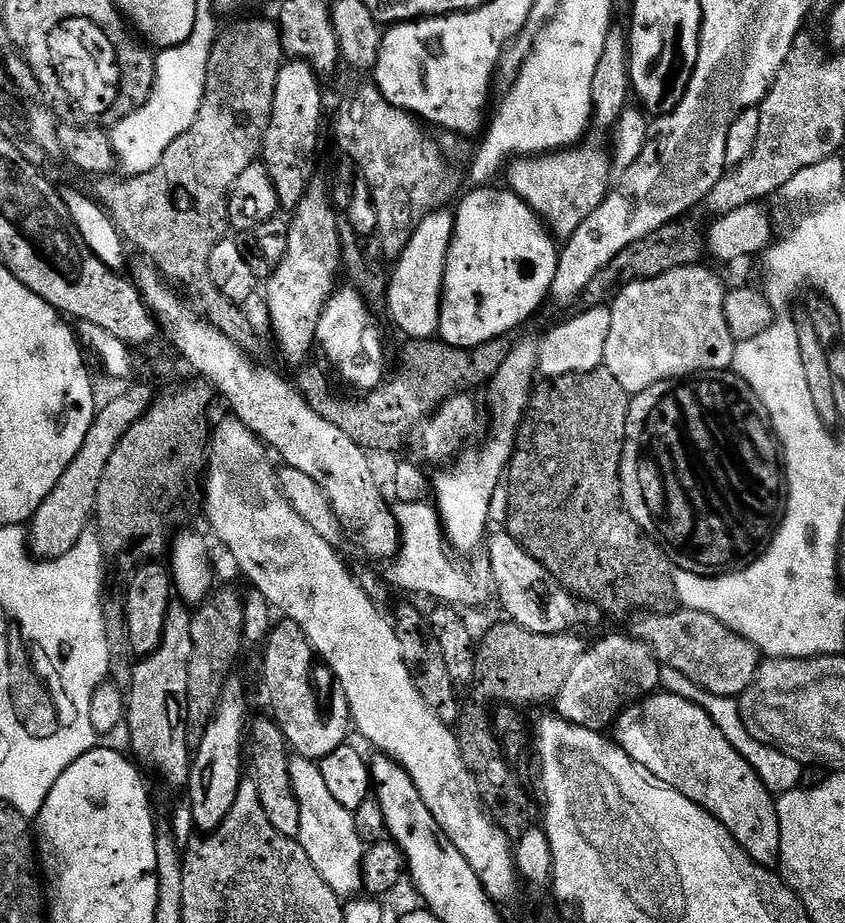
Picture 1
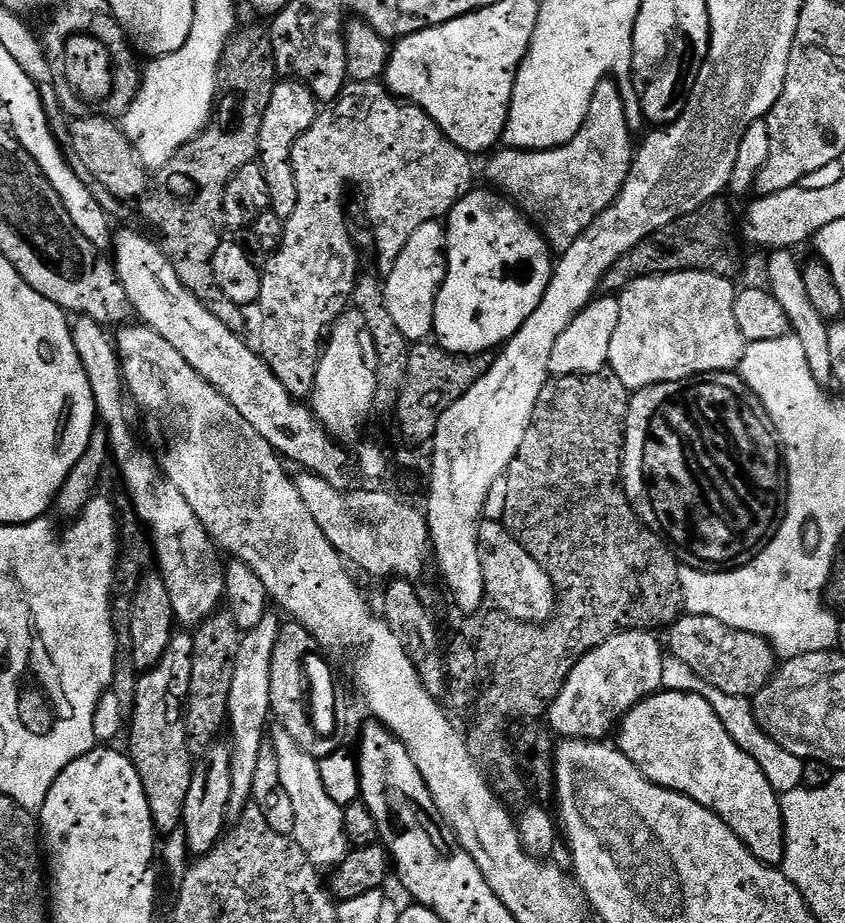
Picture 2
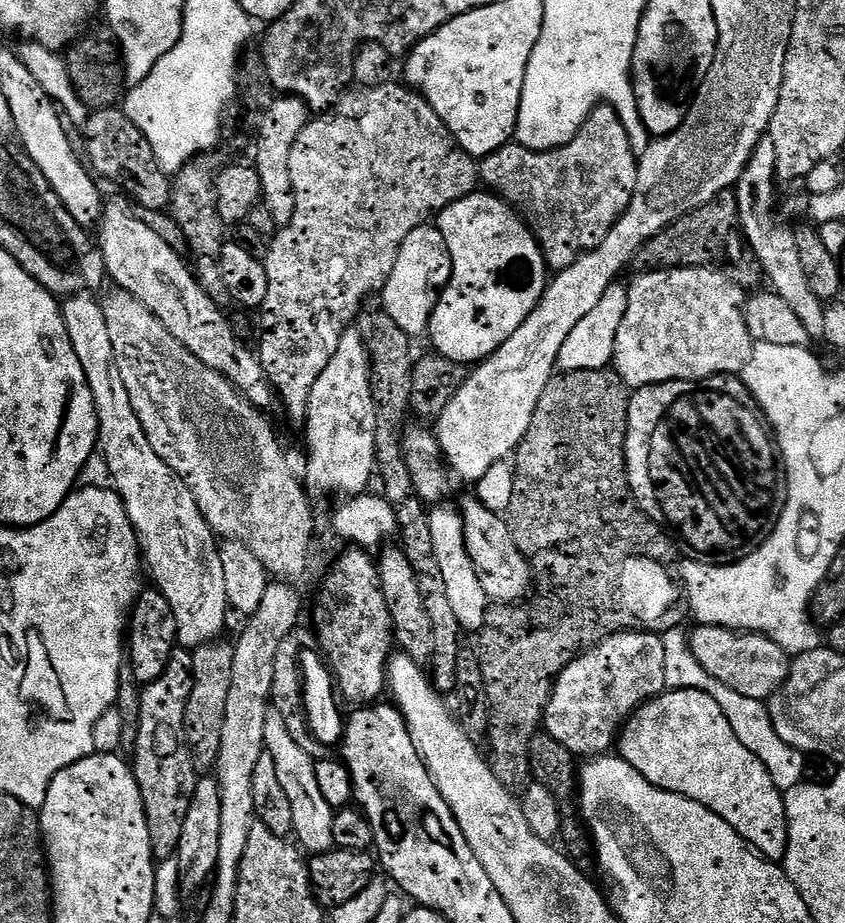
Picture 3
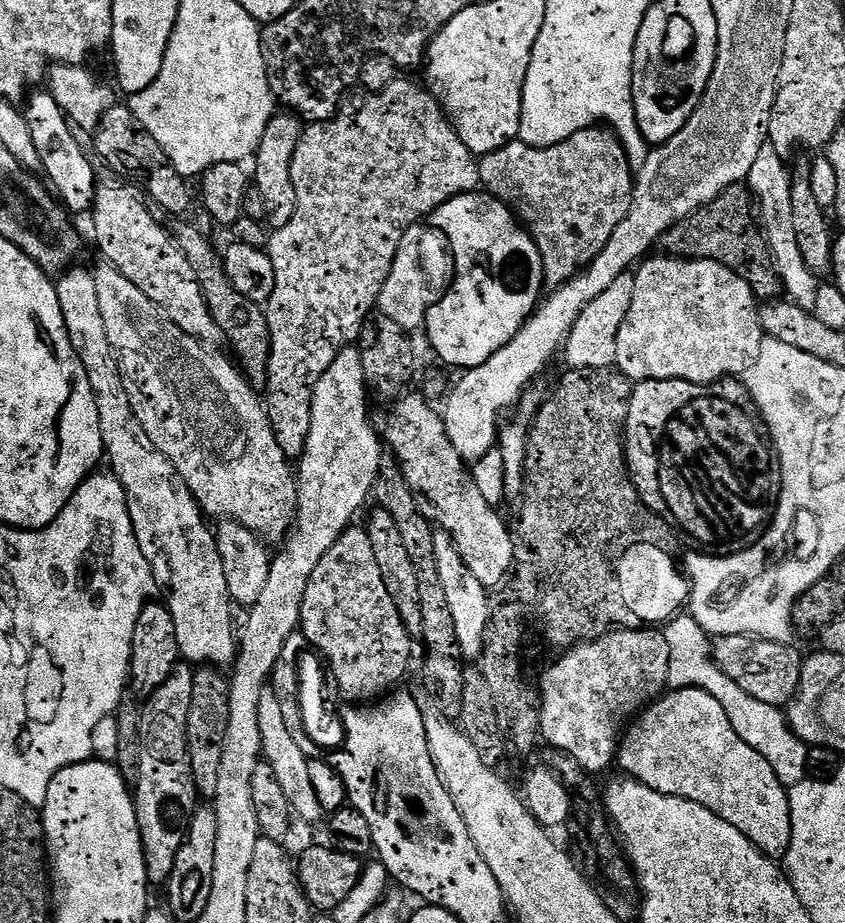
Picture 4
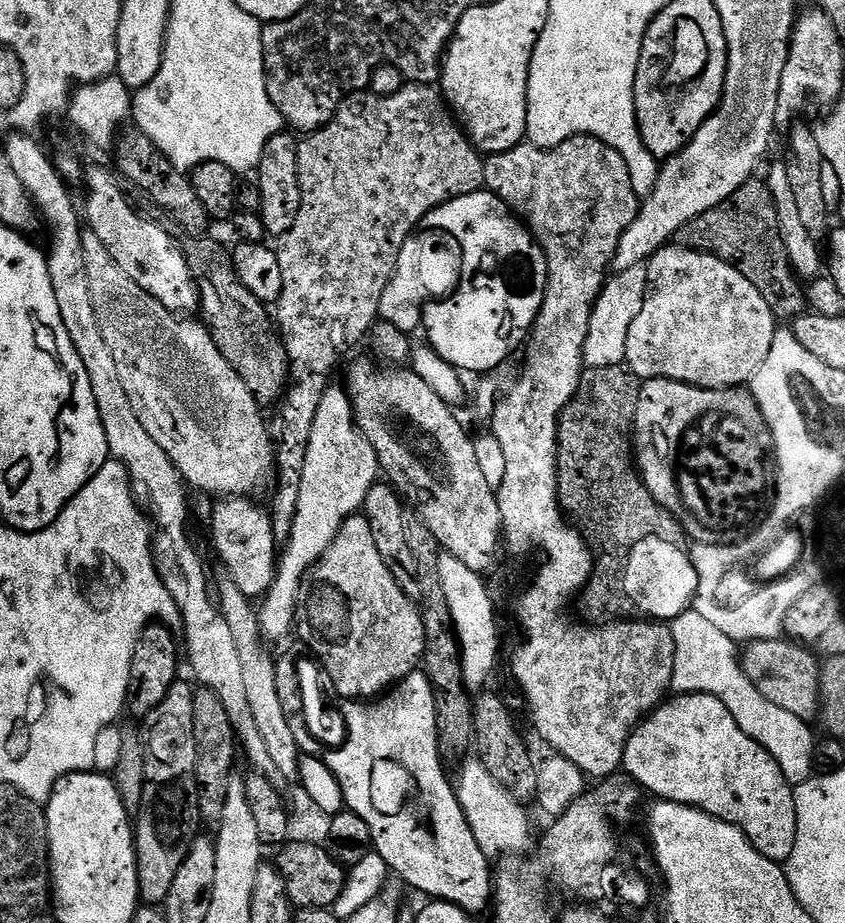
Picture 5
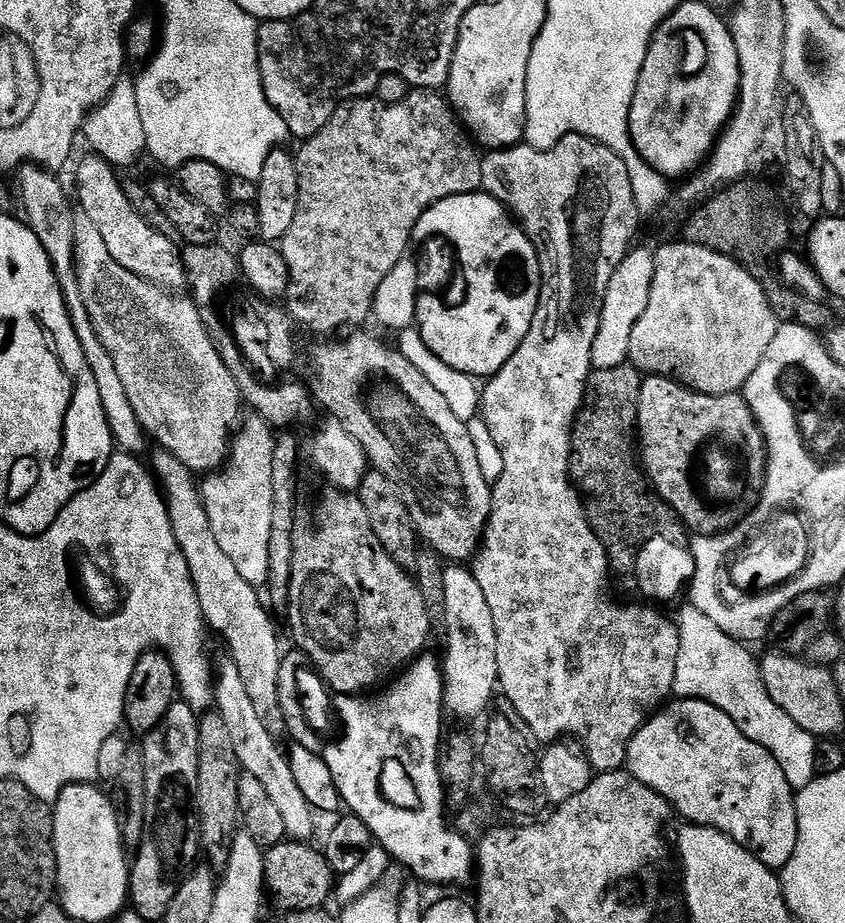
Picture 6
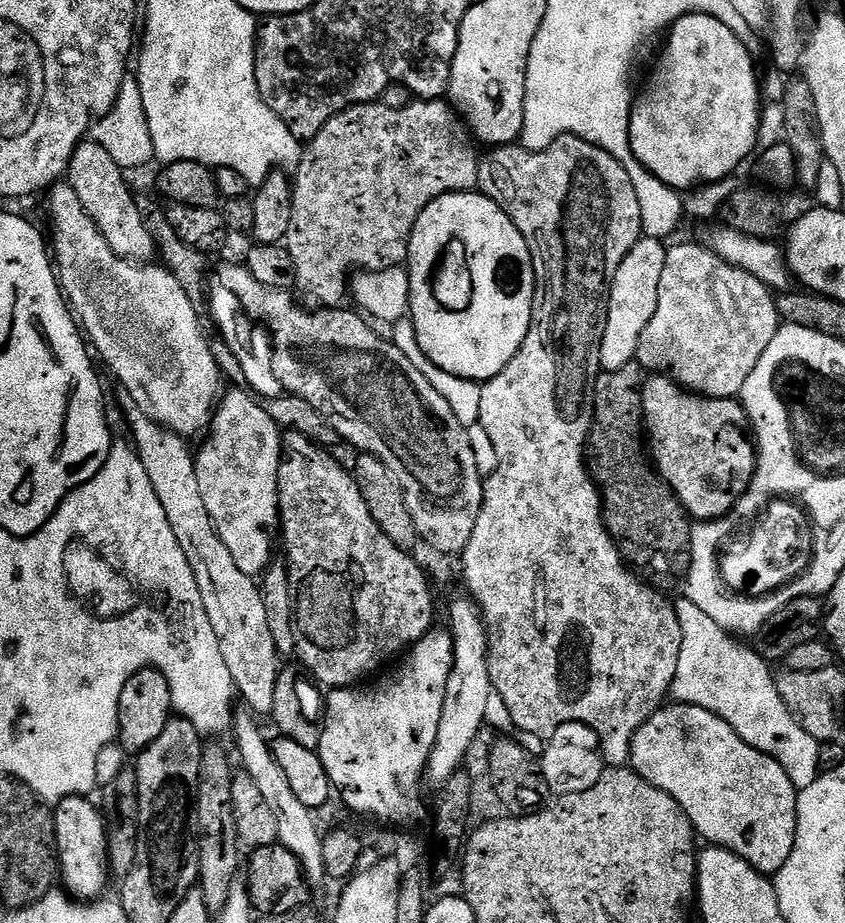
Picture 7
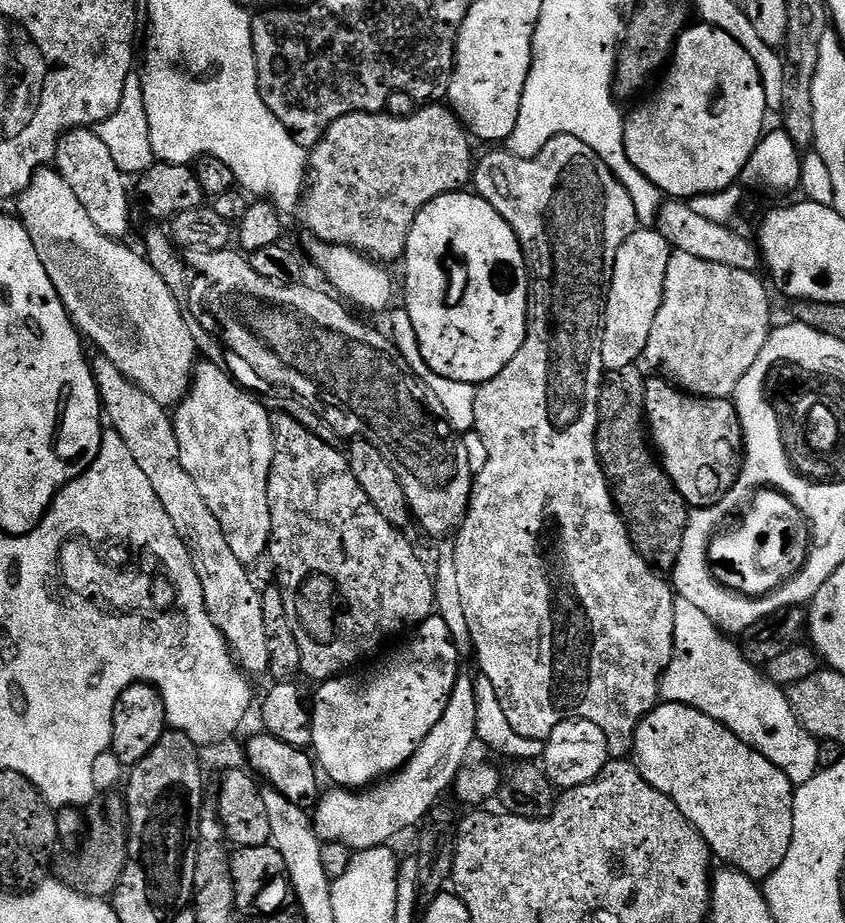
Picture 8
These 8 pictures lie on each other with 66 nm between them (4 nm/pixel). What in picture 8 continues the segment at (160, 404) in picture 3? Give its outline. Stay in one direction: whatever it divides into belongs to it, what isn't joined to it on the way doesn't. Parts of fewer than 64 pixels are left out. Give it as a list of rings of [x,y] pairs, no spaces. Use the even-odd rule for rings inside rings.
[[[49,166],[40,169],[32,176],[30,186],[18,197],[20,212],[18,218],[30,234],[30,242],[34,242],[34,250],[38,250],[38,258],[42,266],[46,266],[46,274],[50,274],[50,282],[58,290],[61,302],[68,316],[76,325],[77,332],[89,345],[97,348],[103,359],[114,362],[118,370],[130,381],[137,384],[154,402],[165,406],[175,406],[188,395],[192,387],[194,369],[198,363],[196,357],[196,340],[188,329],[188,320],[176,301],[173,285],[162,282],[158,278],[154,266],[145,260],[139,251],[127,248],[127,243],[111,240],[94,222],[90,222],[90,214],[82,210],[82,202],[78,202],[74,190],[56,171]]]

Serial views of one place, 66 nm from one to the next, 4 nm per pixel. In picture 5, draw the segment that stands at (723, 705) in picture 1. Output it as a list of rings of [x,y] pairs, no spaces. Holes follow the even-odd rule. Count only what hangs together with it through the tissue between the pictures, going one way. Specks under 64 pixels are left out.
[[[687,610],[670,624],[674,638],[674,674],[672,688],[677,693],[701,692],[718,698],[734,714],[734,722],[742,726],[742,734],[754,738],[778,762],[778,770],[795,786],[811,780],[814,775],[812,763],[816,760],[816,740],[812,737],[809,721],[774,706],[758,690],[750,678],[746,678],[744,667],[740,664],[737,641],[730,639],[712,622],[706,622],[702,614]]]

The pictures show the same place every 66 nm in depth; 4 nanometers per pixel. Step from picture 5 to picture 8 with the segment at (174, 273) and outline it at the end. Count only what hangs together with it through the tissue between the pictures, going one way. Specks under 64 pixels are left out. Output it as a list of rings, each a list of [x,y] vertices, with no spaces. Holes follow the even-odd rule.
[[[76,128],[73,132],[68,132],[58,143],[56,143],[56,158],[54,167],[65,182],[70,186],[70,190],[74,190],[78,202],[82,202],[82,210],[86,210],[86,214],[90,214],[90,222],[94,222],[94,226],[98,226],[98,230],[102,230],[102,234],[106,234],[111,240],[123,241],[124,235],[128,232],[132,220],[128,217],[128,196],[130,200],[130,188],[124,185],[126,180],[125,173],[118,170],[118,166],[114,166],[114,157],[110,154],[110,150],[102,142],[102,138],[98,138],[98,134],[92,128]]]

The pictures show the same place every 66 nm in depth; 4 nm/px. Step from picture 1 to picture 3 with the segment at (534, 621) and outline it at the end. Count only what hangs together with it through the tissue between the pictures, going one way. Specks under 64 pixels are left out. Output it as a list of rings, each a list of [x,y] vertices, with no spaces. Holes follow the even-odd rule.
[[[471,498],[465,502],[464,506],[462,505],[462,515],[466,550],[469,551],[470,560],[474,564],[478,578],[481,579],[482,589],[488,595],[489,601],[501,604],[515,604],[523,601],[533,587],[533,571],[526,557],[514,544],[507,519],[501,514],[488,510],[477,498]]]

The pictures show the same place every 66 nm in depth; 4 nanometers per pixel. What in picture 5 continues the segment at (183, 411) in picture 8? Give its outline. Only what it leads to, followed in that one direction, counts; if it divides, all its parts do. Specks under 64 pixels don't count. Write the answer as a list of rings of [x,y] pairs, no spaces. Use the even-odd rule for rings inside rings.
[[[224,498],[212,512],[212,544],[216,547],[216,552],[220,555],[220,560],[224,563],[227,579],[242,590],[249,598],[263,597],[272,584],[272,579],[276,577],[276,566],[278,563],[278,545],[272,533],[272,517],[267,511],[264,512],[255,504],[252,498]]]

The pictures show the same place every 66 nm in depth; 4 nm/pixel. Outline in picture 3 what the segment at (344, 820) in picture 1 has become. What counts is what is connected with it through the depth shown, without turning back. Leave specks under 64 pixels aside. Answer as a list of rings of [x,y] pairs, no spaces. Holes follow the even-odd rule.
[[[269,707],[266,714],[266,738],[264,739],[264,750],[274,758],[274,770],[278,773],[278,782],[282,786],[286,798],[290,801],[290,810],[294,814],[294,826],[292,831],[299,847],[308,854],[319,854],[332,851],[336,839],[334,838],[334,809],[330,802],[322,794],[318,786],[318,774],[316,773],[316,760],[290,734],[286,727],[286,721],[278,710]]]

